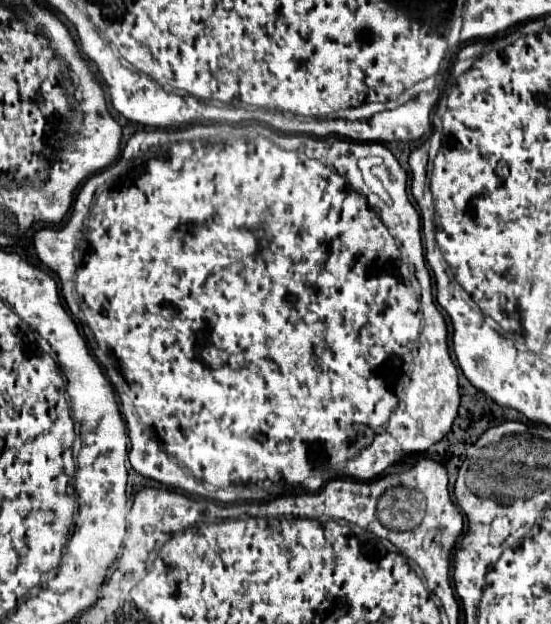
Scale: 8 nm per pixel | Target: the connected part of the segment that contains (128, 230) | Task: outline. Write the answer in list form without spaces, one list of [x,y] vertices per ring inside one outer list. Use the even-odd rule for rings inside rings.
[[[200,120],[191,124],[193,126],[185,130],[135,132],[127,140],[119,160],[93,174],[83,184],[69,220],[61,226],[45,226],[33,234],[33,246],[39,260],[59,276],[69,311],[73,316],[79,314],[91,352],[107,370],[109,380],[121,396],[127,434],[131,440],[129,462],[133,470],[165,486],[229,504],[281,496],[297,486],[305,488],[305,482],[315,474],[321,476],[321,484],[333,478],[373,480],[389,466],[429,450],[451,430],[459,408],[459,384],[457,368],[449,356],[447,324],[432,294],[421,220],[405,192],[407,172],[382,142],[346,142],[335,137],[319,139],[308,135],[278,134],[272,126],[257,120],[211,123]],[[75,246],[79,246],[81,254],[79,264],[73,260]],[[413,274],[417,284],[411,280]],[[377,434],[379,444],[373,444]]]

